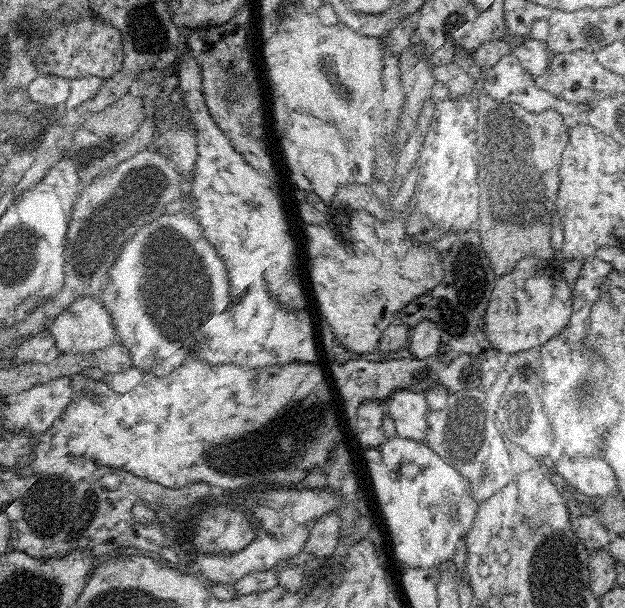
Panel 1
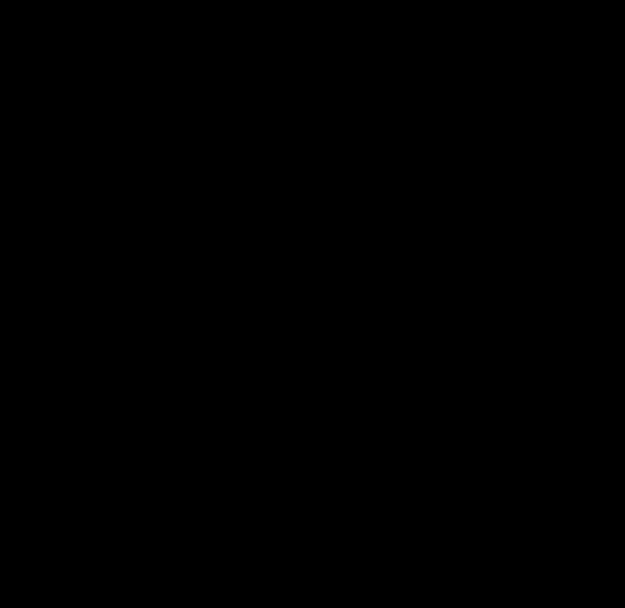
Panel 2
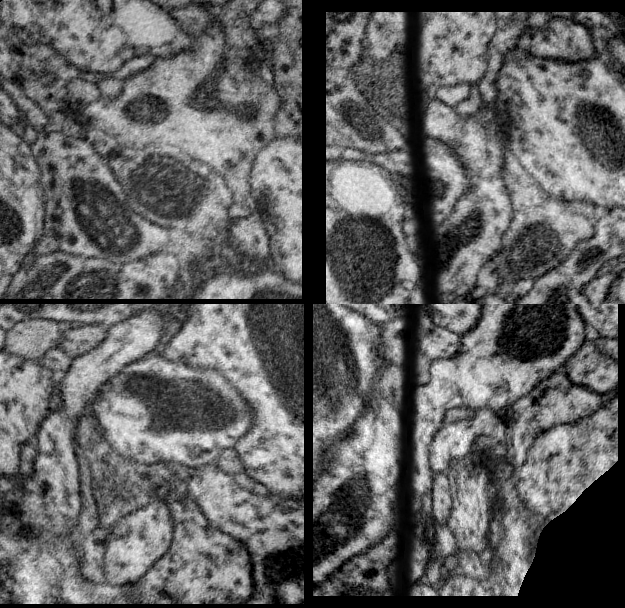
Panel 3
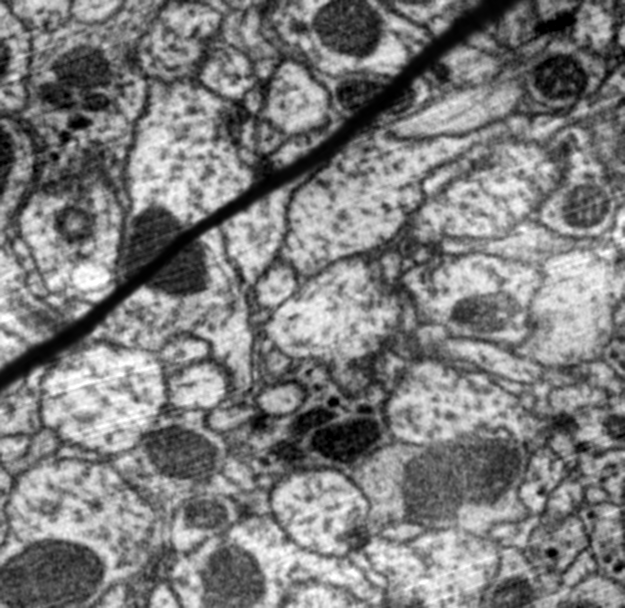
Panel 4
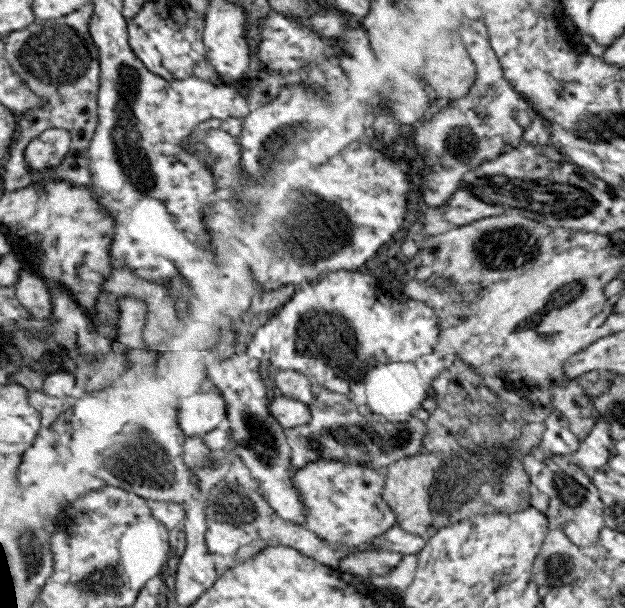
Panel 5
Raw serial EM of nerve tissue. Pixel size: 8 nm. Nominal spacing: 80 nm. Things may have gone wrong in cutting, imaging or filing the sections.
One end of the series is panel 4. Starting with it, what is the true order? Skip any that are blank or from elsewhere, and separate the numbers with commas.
4, 1, 5, 3

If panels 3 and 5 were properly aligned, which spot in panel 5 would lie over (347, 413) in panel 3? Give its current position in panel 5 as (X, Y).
(201, 222)

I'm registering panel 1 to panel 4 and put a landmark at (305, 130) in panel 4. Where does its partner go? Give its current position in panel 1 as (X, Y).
(121, 319)

